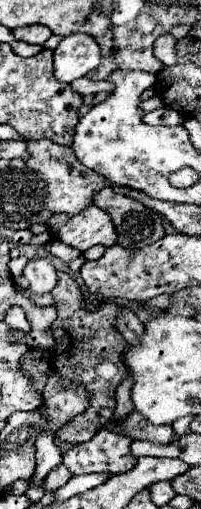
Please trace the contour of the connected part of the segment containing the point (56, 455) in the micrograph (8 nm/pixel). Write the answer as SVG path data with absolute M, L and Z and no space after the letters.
M44 433L38 437L38 443L36 443L36 459L38 459L38 465L36 465L36 473L34 477L30 479L30 485L34 487L42 487L46 475L62 463L62 453L60 449L56 447L54 443L54 437L50 433Z

